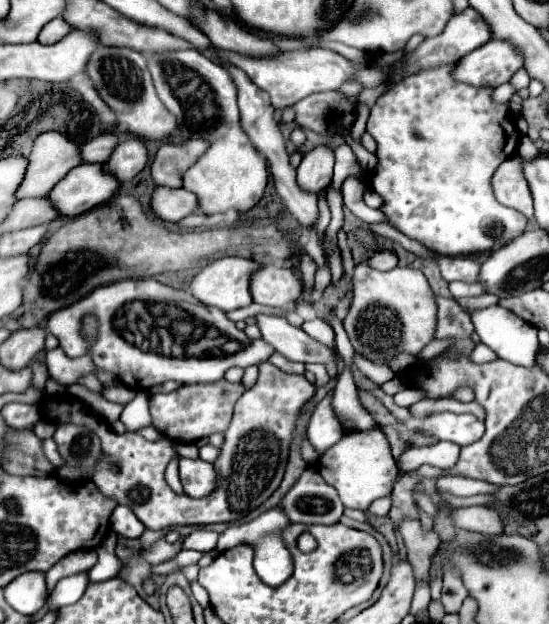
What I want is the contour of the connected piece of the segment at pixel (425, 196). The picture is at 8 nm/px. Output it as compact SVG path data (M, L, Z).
M438 66L420 70L418 74L394 84L384 96L378 98L370 112L366 132L378 142L376 154L378 160L382 160L378 162L374 174L370 172L368 184L386 200L382 212L402 234L448 256L486 254L506 246L524 234L528 226L524 214L502 206L490 190L494 170L500 162L516 154L520 134L514 122L510 122L510 114L506 114L508 106L496 106L492 102L492 88L476 90L472 86L458 84L450 78L452 68L454 66Z

